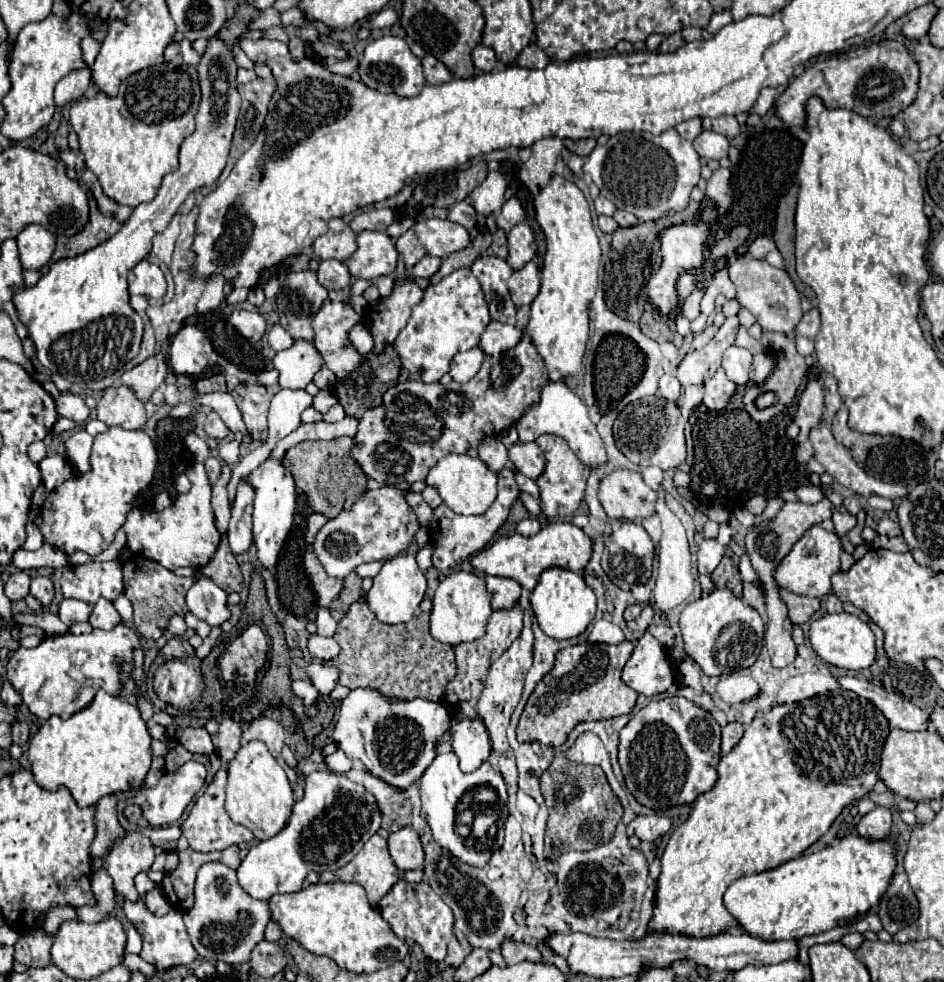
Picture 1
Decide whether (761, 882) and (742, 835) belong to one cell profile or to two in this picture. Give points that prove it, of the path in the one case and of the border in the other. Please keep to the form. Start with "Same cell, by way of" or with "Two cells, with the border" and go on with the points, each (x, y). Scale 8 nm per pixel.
Two cells, with the border (739, 929), (736, 919), (724, 907), (723, 896), (726, 889), (734, 881), (740, 879), (740, 877), (775, 869), (783, 862), (791, 861), (803, 854)

